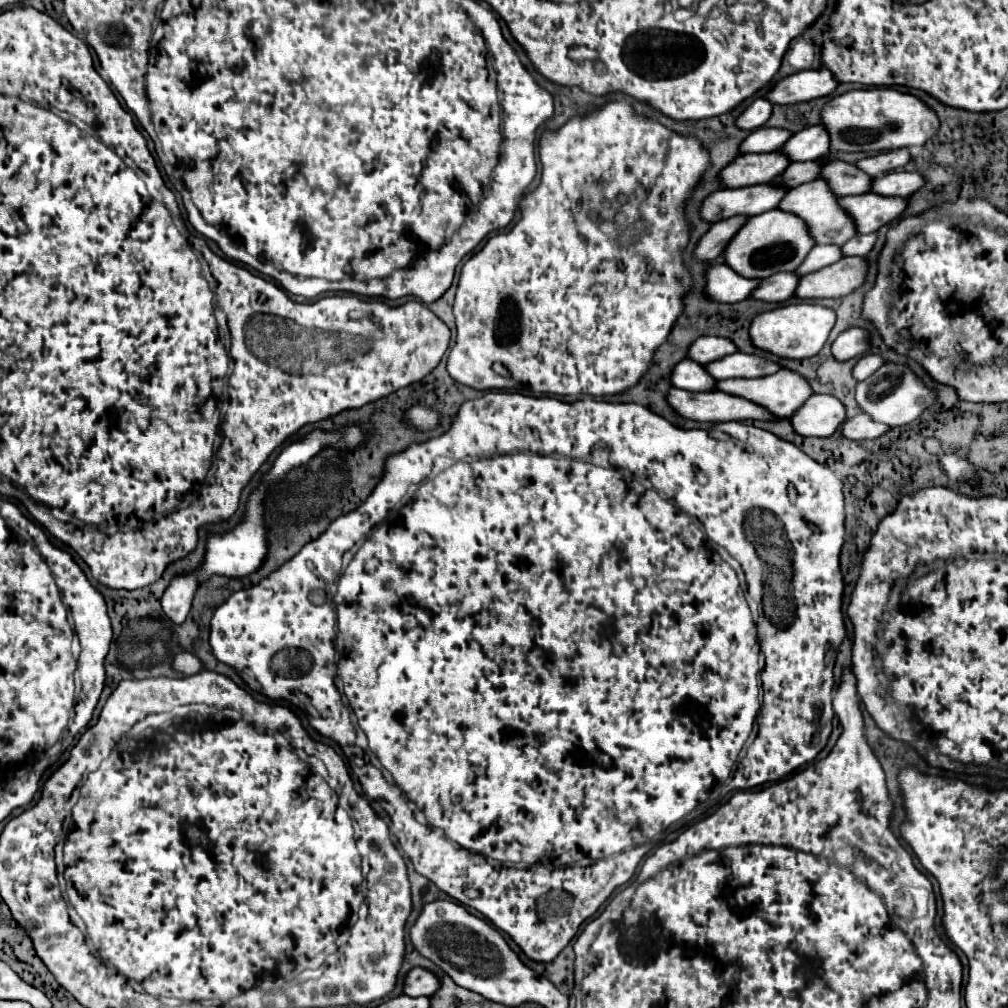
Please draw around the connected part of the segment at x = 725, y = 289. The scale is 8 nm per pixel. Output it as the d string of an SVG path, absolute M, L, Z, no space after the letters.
M715 264L707 272L705 294L711 300L733 304L741 302L743 298L749 298L759 284L761 280L747 280L739 276L733 268L727 268L727 264Z

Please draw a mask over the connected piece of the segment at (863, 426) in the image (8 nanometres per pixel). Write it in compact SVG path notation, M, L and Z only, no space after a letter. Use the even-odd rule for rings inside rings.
M865 412L857 414L855 418L849 418L843 424L843 434L845 438L851 440L863 440L863 438L879 438L881 434L885 434L889 428L887 424L879 424L875 420L871 420L871 416L867 416Z

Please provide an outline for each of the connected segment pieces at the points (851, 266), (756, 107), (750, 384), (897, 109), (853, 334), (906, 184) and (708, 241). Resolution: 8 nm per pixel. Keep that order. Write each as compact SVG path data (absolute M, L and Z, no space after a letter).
M847 256L839 262L801 276L797 286L799 298L841 298L863 286L869 262L859 256Z
M755 98L747 108L745 112L737 118L737 126L743 128L743 130L755 130L755 128L761 128L767 124L767 120L771 118L771 112L773 112L773 104L765 98Z
M781 368L779 372L775 372L771 376L763 376L763 378L721 380L721 382L717 382L717 390L735 394L735 396L743 396L755 404L761 404L779 418L791 418L793 412L797 412L811 398L811 394L815 394L815 392L811 392L811 386L807 384L807 380L803 380L803 376L799 376L799 372L791 372L787 368Z
M865 88L835 96L821 114L821 124L831 134L831 152L883 152L923 146L939 132L939 116L913 94L893 88Z
M847 328L847 332L841 332L833 342L833 356L837 360L849 360L865 354L869 348L871 344L865 328Z
M913 170L913 172L891 172L891 174L877 176L873 180L871 192L883 196L909 198L911 192L915 192L915 188L923 188L923 176L919 176L919 172Z
M731 216L727 220L715 222L711 226L711 230L701 238L695 256L703 258L703 260L711 260L715 256L719 256L723 252L723 248L727 248L731 236L735 236L735 232L739 232L739 226L743 226L747 220L747 216Z

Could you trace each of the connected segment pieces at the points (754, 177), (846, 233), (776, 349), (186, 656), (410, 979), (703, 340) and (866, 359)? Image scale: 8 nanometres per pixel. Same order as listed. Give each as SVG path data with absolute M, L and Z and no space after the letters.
M779 150L769 154L741 154L721 172L721 178L727 188L765 184L777 180L787 166L789 160Z
M817 178L803 186L791 188L791 192L787 192L787 196L781 200L779 208L801 216L809 224L811 236L815 238L817 244L845 244L847 240L851 240L851 236L857 236L855 220L851 220L851 216L847 216L847 212L843 212L843 208L839 208L839 198L835 196L835 192L829 190L827 180L823 180L823 178Z
M803 302L803 304L781 306L771 312L763 312L759 316L755 316L749 332L751 332L751 342L757 348L773 352L781 358L803 360L803 358L815 356L823 348L833 326L835 326L835 310L833 308Z
M181 650L179 654L175 654L173 658L173 664L171 664L177 672L181 674L195 674L195 672L201 672L203 670L203 660L197 658L193 652L187 652L187 650Z
M413 968L403 984L403 994L407 996L433 996L439 990L439 978L427 968Z
M699 336L689 348L689 358L699 364L707 364L711 360L719 360L719 358L735 354L735 352L737 352L737 346L729 338Z
M867 354L867 356L863 356L857 364L855 364L855 368L853 368L853 378L857 380L857 382L861 382L861 380L865 380L865 378L869 378L879 366L883 366L885 364L885 360L883 360L883 356L881 354Z

